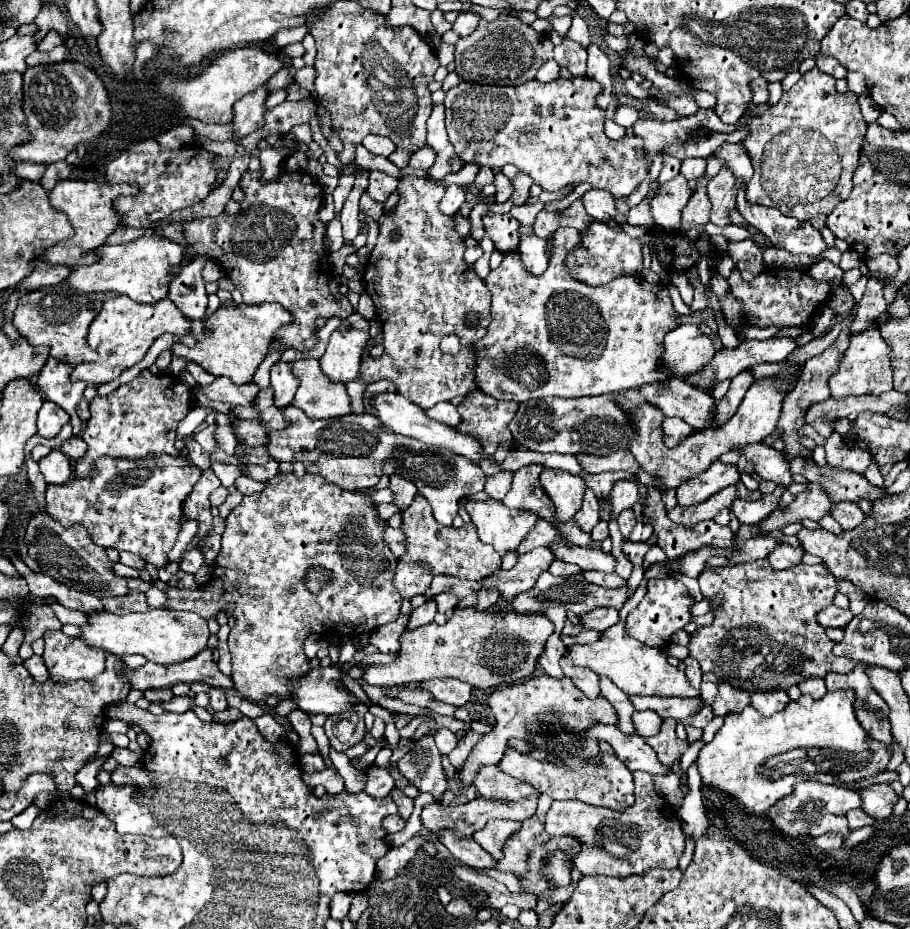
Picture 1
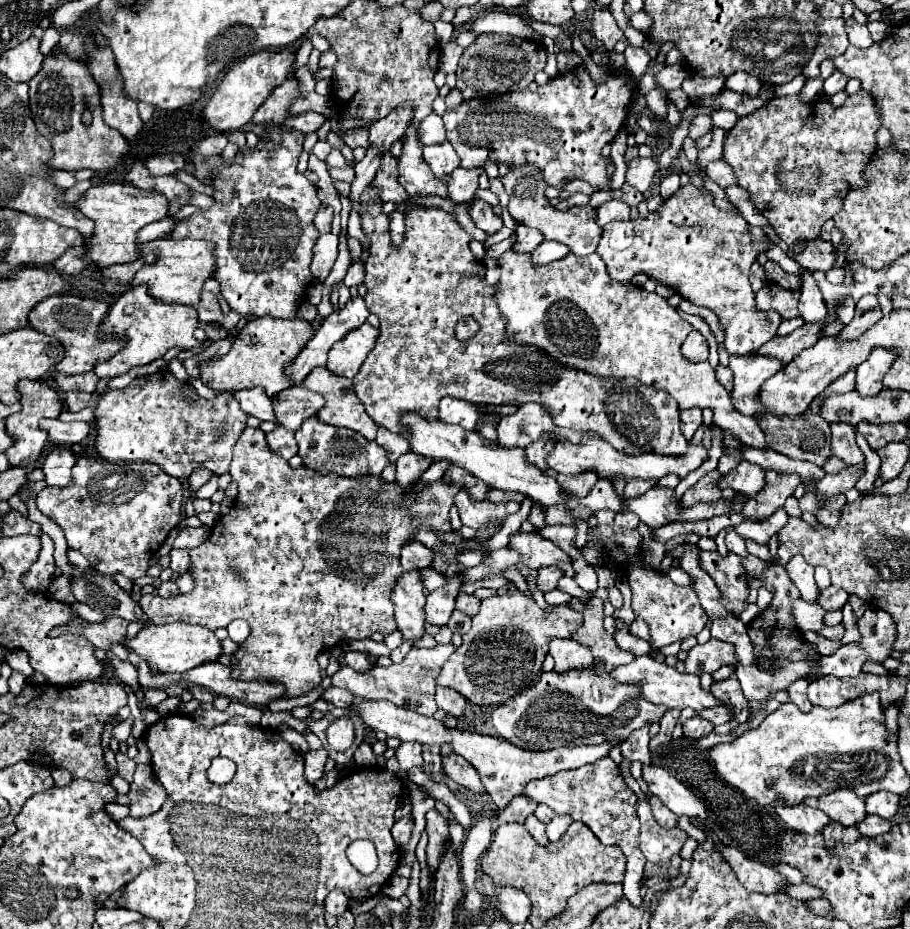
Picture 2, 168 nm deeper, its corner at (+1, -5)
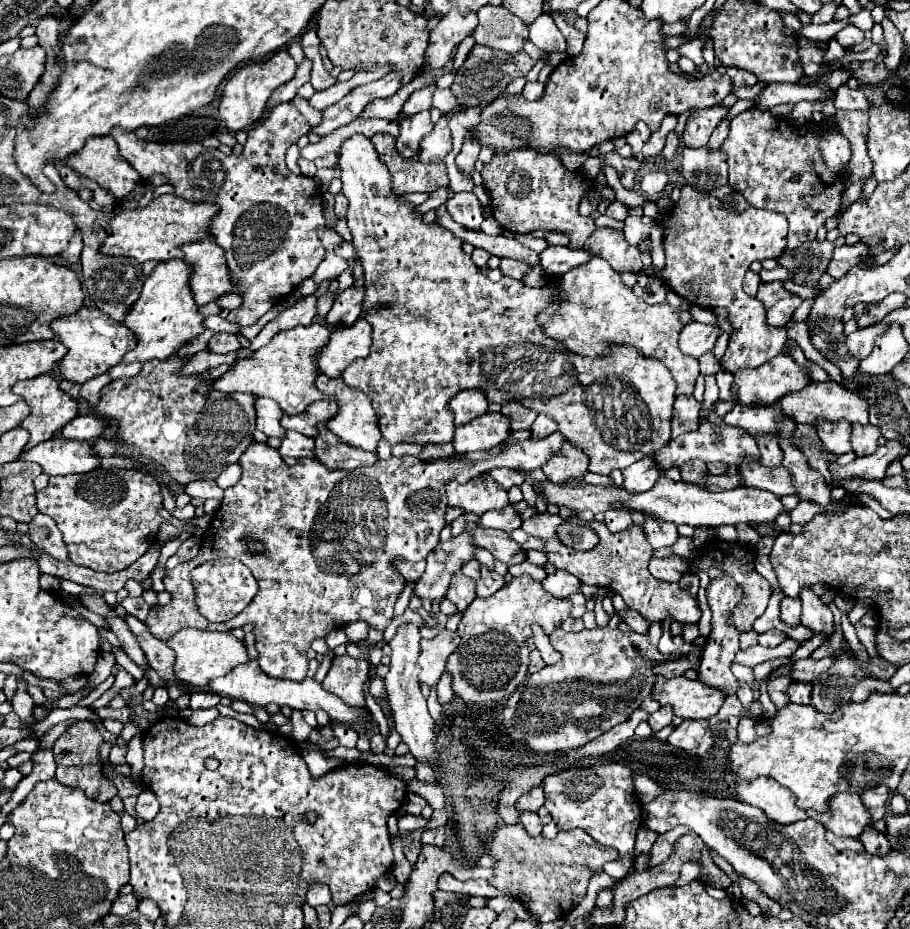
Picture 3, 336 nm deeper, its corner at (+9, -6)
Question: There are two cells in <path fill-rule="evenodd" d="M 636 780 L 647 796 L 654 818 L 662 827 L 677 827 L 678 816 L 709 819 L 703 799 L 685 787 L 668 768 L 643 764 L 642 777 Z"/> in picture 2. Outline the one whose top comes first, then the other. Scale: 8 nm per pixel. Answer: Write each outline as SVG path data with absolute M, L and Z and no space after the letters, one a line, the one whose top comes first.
M653 763L643 764L642 779L650 788L649 791L677 816L709 819L703 799L685 787L668 768Z
M641 778L636 779L642 789L642 792L647 796L648 802L652 807L652 814L654 818L662 827L666 827L666 829L673 829L678 825L678 816L670 811L659 799L658 796L655 796L651 793L650 788L648 787L647 783Z

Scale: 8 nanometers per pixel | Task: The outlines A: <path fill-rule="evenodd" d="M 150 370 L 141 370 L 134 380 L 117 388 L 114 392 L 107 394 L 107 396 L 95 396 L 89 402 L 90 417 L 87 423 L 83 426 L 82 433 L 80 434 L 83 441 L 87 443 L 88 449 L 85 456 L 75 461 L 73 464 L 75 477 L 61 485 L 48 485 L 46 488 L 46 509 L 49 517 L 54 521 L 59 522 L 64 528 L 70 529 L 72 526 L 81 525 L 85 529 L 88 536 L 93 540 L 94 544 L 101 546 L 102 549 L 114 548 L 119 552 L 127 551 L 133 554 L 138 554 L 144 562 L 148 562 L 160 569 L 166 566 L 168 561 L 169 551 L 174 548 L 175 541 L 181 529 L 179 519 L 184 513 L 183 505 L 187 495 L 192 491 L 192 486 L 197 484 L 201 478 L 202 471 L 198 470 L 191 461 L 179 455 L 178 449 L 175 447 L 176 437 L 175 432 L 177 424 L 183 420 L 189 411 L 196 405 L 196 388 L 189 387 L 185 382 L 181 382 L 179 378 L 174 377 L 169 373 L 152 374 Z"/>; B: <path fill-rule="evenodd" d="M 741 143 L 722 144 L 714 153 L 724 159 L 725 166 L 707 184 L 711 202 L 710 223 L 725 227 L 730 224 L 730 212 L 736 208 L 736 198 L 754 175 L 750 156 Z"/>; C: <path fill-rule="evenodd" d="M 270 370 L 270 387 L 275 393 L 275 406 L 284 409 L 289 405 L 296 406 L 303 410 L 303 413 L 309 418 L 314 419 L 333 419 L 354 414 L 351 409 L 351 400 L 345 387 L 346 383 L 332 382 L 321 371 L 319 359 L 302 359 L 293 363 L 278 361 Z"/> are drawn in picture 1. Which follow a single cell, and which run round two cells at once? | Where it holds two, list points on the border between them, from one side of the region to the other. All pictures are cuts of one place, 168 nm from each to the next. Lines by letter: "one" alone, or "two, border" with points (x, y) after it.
A: two, border (178, 455), (155, 453), (135, 458), (102, 455), (92, 462), (87, 474), (75, 476)
B: two, border (725, 166), (735, 174), (744, 182)
C: two, border (292, 363), (291, 369), (299, 381), (292, 404)

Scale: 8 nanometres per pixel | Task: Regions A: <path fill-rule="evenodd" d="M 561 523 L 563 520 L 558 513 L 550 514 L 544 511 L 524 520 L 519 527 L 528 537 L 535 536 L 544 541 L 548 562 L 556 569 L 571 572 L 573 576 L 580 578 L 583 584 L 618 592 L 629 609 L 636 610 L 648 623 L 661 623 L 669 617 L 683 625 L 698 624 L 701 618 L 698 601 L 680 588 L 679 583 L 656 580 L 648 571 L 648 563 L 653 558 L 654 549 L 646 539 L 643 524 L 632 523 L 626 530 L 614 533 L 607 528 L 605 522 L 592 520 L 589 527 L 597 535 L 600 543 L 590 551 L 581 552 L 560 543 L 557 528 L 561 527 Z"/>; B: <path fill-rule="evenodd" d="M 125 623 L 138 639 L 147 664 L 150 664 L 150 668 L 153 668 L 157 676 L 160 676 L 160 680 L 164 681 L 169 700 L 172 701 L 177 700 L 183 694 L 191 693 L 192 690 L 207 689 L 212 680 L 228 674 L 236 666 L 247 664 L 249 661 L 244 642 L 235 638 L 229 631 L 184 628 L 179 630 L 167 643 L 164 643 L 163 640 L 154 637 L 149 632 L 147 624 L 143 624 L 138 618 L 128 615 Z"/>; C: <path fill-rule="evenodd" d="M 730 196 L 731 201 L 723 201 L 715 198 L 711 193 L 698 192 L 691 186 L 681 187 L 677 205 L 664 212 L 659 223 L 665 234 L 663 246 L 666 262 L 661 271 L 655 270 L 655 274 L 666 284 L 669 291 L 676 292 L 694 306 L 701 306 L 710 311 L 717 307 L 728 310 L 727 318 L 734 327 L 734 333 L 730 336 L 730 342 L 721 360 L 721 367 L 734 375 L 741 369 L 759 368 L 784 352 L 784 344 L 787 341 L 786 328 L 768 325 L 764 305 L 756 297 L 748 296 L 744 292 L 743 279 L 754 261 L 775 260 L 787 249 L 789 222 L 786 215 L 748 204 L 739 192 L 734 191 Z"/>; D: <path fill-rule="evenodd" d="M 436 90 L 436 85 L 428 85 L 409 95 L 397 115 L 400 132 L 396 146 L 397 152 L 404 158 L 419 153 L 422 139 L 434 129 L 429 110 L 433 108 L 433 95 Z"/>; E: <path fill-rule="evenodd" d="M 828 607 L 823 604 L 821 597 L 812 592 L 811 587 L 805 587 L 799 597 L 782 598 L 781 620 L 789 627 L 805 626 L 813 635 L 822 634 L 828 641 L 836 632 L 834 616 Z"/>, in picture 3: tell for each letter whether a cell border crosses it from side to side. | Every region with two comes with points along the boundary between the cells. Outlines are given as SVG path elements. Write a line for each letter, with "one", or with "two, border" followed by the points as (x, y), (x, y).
A: one
B: two, border (167, 643), (175, 655), (172, 665), (175, 674), (192, 689)
C: one
D: two, border (428, 110), (424, 109), (409, 115), (400, 114)
E: two, border (799, 597), (801, 603), (801, 624)

